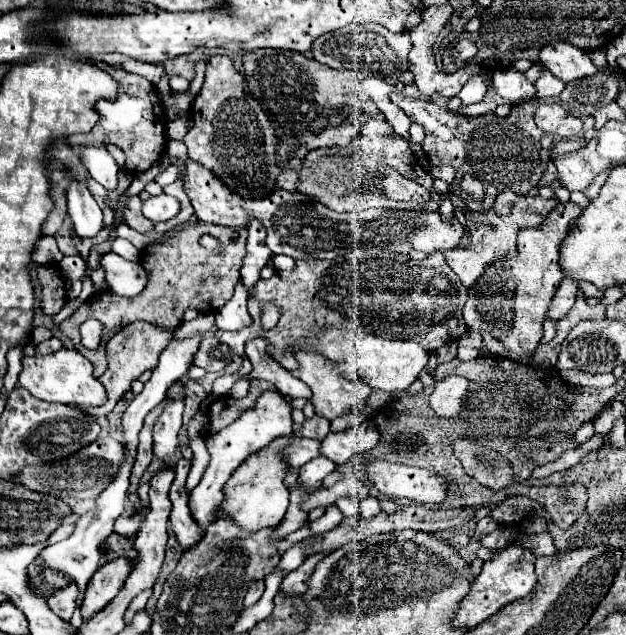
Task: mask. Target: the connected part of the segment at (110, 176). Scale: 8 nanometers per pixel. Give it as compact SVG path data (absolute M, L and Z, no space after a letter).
M86 146L80 162L86 166L90 176L98 180L106 190L114 190L118 184L118 166L116 160L110 156L106 148L100 146Z

